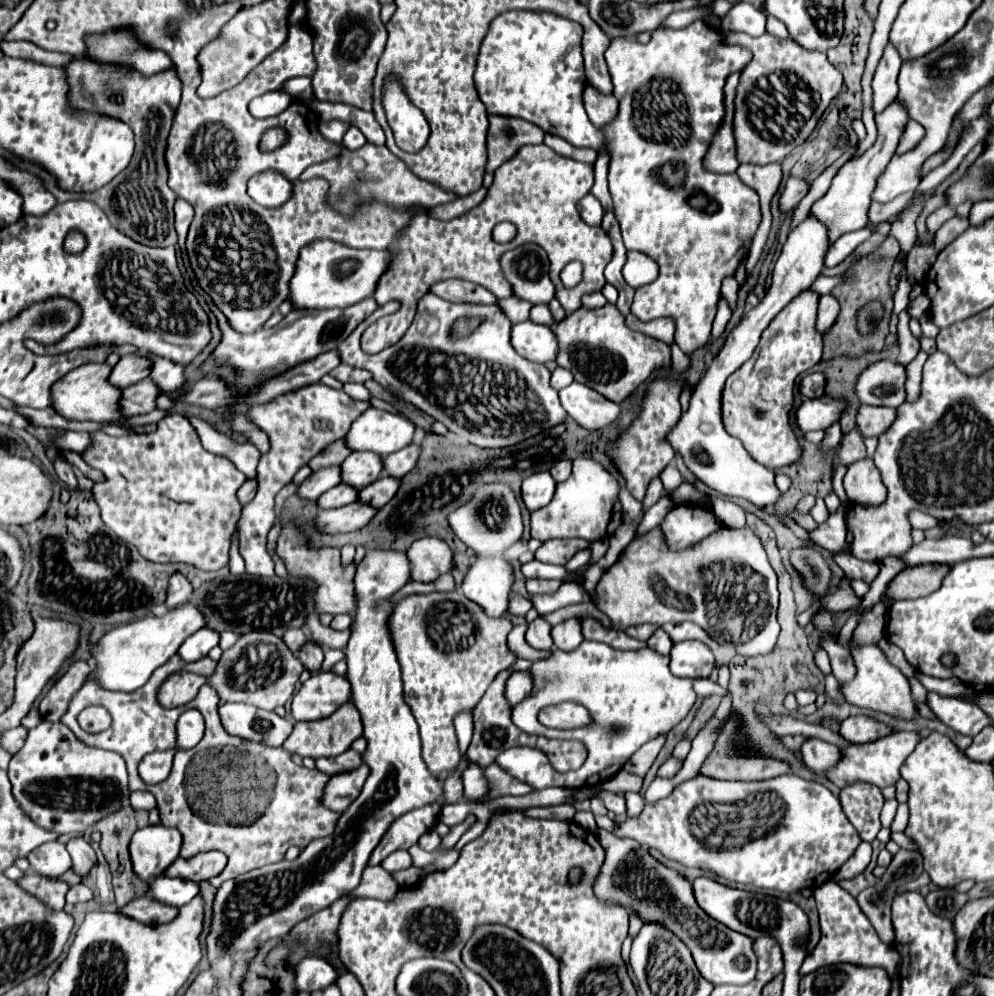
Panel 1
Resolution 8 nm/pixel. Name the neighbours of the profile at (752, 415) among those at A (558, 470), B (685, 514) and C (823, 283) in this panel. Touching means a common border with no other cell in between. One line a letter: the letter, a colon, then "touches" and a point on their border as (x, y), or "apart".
A: apart
B: apart
C: touches (813, 291)

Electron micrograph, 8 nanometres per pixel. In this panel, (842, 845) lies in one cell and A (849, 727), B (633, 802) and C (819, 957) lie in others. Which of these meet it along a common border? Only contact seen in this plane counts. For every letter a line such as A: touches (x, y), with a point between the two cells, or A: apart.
A: apart
B: touches (639, 814)
C: touches (822, 883)

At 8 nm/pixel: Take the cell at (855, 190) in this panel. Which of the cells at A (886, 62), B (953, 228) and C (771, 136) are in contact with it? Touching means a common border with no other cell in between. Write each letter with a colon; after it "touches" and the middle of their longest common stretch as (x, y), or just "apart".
A: touches (885, 108)
B: apart
C: apart

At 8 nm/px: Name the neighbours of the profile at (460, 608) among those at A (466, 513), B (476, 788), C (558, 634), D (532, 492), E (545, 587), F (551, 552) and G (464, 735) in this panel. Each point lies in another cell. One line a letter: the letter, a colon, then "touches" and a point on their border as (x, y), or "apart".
A: touches (480, 606)
B: touches (462, 785)
C: apart
D: apart
E: apart
F: apart
G: touches (455, 730)

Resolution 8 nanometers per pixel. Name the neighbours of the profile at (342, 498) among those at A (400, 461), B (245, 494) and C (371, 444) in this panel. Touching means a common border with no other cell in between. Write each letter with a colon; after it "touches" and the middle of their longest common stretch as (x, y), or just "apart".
A: apart
B: apart
C: apart

